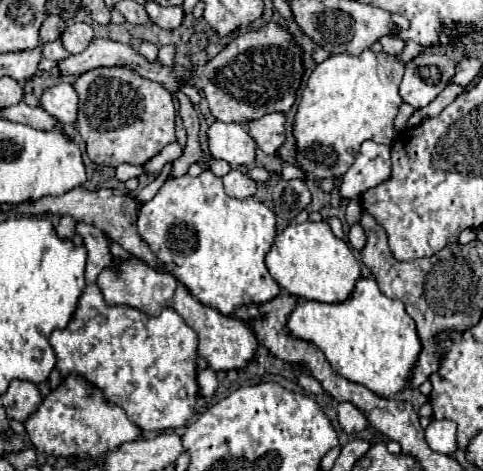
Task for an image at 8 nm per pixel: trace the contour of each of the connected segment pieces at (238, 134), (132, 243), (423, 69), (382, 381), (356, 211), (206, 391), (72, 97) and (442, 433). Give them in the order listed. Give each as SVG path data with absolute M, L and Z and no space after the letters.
M215 121L209 131L209 153L215 159L227 161L231 167L245 167L255 161L255 139L243 123Z
M83 187L79 189L71 189L65 195L59 197L43 197L35 203L23 203L17 207L9 207L3 205L3 211L15 211L21 215L39 215L39 213L55 213L55 215L71 215L77 223L91 223L97 229L101 229L109 239L113 239L115 243L119 243L123 249L127 249L129 253L133 253L137 259L145 261L147 265L165 271L163 263L157 259L157 255L151 251L151 247L147 245L147 241L137 233L135 235L135 223L137 223L137 213L141 209L141 201L135 203L135 197L131 197L129 193L121 193L115 189L99 189L99 191L87 191Z
M427 51L407 63L401 97L413 107L427 107L453 79L455 61L441 51Z
M361 279L345 303L299 301L287 327L293 337L315 343L341 377L365 385L381 397L391 397L409 387L421 341L415 321L407 317L403 303L385 297L373 279Z
M351 199L347 205L347 223L353 225L357 223L361 217L361 201L359 199Z
M203 369L197 373L197 383L203 397L211 397L217 389L217 375L213 369Z
M61 81L61 83L45 89L41 95L41 107L49 115L53 115L59 123L75 123L77 103L79 103L79 97L77 97L73 85L67 81Z
M431 419L431 425L425 429L427 445L443 455L451 455L457 449L457 425L453 421L435 421Z

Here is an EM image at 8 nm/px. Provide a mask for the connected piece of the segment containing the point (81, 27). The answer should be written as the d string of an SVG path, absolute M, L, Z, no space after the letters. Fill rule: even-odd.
M73 23L71 27L65 29L61 41L69 53L83 53L85 47L93 39L93 29L87 23Z

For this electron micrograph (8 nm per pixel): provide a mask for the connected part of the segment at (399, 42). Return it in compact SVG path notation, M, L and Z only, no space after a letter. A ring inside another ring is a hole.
M387 35L387 37L381 37L379 39L381 45L383 45L383 51L391 53L391 55L399 55L403 49L405 49L405 41L401 37L395 37L395 35Z

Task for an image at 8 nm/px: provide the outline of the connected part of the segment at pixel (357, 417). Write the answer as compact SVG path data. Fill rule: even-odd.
M339 403L337 413L339 413L339 423L345 433L359 433L369 427L365 413L351 403Z

